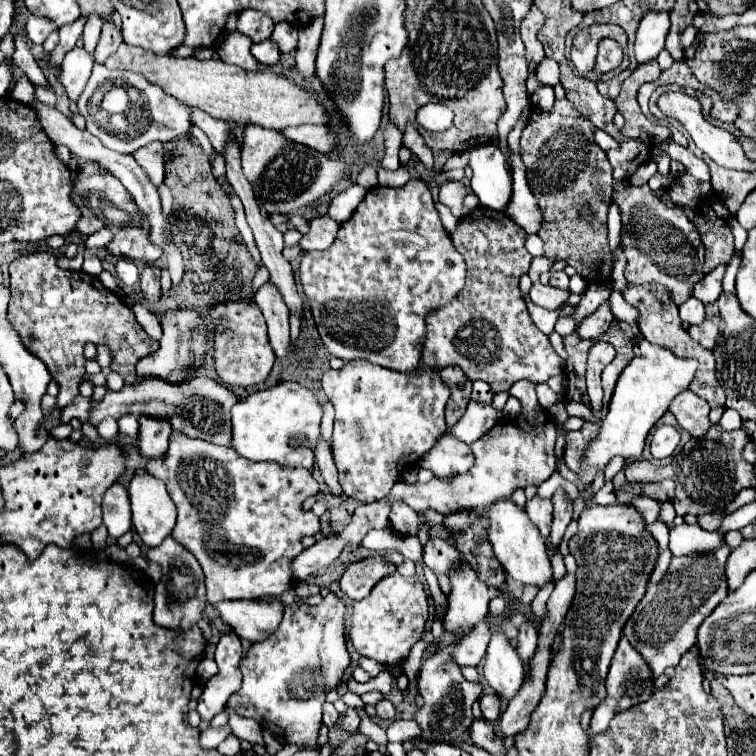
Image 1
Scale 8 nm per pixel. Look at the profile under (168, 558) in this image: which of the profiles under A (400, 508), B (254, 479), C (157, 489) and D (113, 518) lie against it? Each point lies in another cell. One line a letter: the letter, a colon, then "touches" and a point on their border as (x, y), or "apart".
A: apart
B: touches (189, 551)
C: touches (160, 543)
D: apart

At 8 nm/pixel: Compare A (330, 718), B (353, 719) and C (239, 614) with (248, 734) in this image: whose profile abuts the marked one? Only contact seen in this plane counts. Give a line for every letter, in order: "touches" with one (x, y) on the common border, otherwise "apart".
A: apart
B: apart
C: apart

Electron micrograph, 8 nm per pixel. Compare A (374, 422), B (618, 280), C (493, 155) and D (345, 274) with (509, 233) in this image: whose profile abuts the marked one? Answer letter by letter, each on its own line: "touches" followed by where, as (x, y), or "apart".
A: touches (430, 367)
B: apart
C: touches (492, 209)
D: touches (451, 300)

